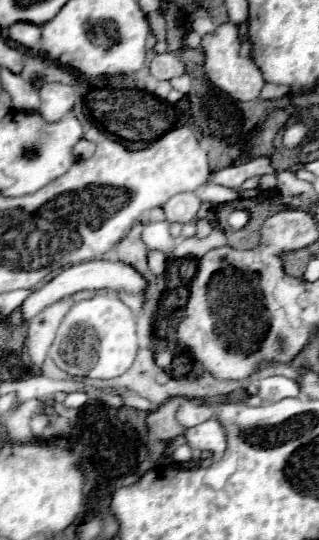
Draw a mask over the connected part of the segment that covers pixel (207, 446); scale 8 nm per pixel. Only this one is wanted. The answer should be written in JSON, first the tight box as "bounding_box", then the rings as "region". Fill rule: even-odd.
{"bounding_box":[184,419,226,455],"region":[[[208,419],[196,427],[188,427],[184,431],[184,437],[186,437],[186,443],[198,451],[210,451],[210,453],[222,455],[226,447],[224,429],[220,427],[220,423],[216,423],[216,419]]]}

